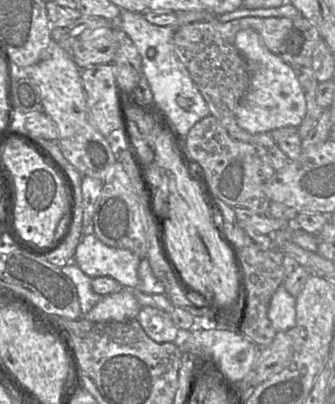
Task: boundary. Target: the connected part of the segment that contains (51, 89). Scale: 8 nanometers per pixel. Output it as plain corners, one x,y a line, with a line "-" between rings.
52,41
49,56
27,68
19,68
18,79
29,78
39,89
43,112
49,116
58,128
58,145
64,158
82,175
108,180
115,171
118,162
115,154
104,137
89,122
87,98
81,80
82,70
69,54

